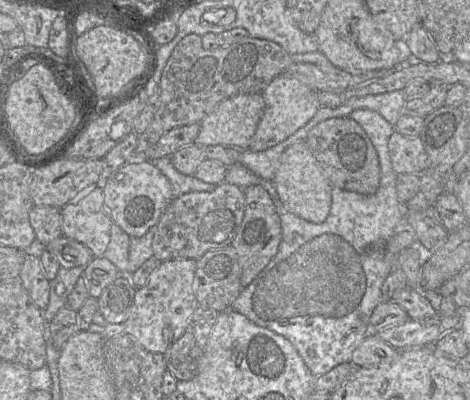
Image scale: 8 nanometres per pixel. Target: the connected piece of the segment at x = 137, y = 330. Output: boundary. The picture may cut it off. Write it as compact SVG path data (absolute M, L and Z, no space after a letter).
M181 258L162 261L146 283L137 288L132 310L123 325L125 333L132 335L147 351L163 354L183 335L198 307L193 289L196 260Z

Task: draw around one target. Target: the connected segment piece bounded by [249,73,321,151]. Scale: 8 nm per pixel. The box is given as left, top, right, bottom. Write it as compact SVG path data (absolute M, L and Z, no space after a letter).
M289 73L275 77L261 92L265 109L249 148L254 151L264 151L286 140L306 125L321 106L318 99L319 92L311 89Z

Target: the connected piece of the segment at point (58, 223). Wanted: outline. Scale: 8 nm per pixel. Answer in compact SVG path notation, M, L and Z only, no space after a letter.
M34 206L29 212L29 221L36 240L45 246L63 236L62 216L59 208Z

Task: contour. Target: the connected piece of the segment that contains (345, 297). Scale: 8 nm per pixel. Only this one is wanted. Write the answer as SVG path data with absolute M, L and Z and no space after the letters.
M397 90L353 97L337 107L337 110L328 112L330 118L349 117L364 129L379 156L381 182L377 192L371 195L332 187L330 212L322 223L308 222L287 210L272 181L260 178L242 163L229 166L226 173L224 182L241 189L250 185L262 186L273 199L282 227L282 239L276 255L248 286L243 287L230 309L245 315L256 325L287 338L315 376L326 374L334 367L351 361L355 349L368 337L371 314L384 301L382 286L394 268L395 260L395 255L387 250L387 242L398 232L408 211L408 206L397 196L397 174L393 170L388 150L388 140L396 131L396 121L404 114L405 103L404 91Z

